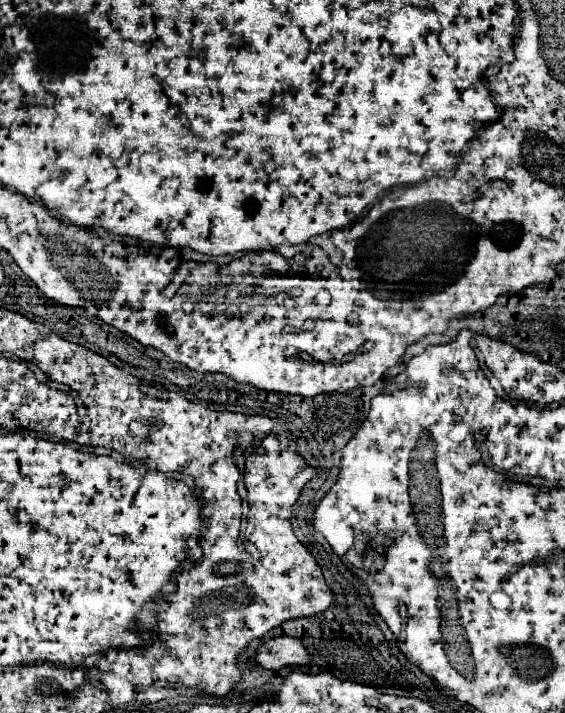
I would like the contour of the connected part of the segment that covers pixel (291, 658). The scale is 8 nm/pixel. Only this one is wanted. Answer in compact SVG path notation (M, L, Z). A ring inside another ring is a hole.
M277 636L259 646L255 660L263 668L279 672L285 666L307 666L311 662L311 654L299 638Z

